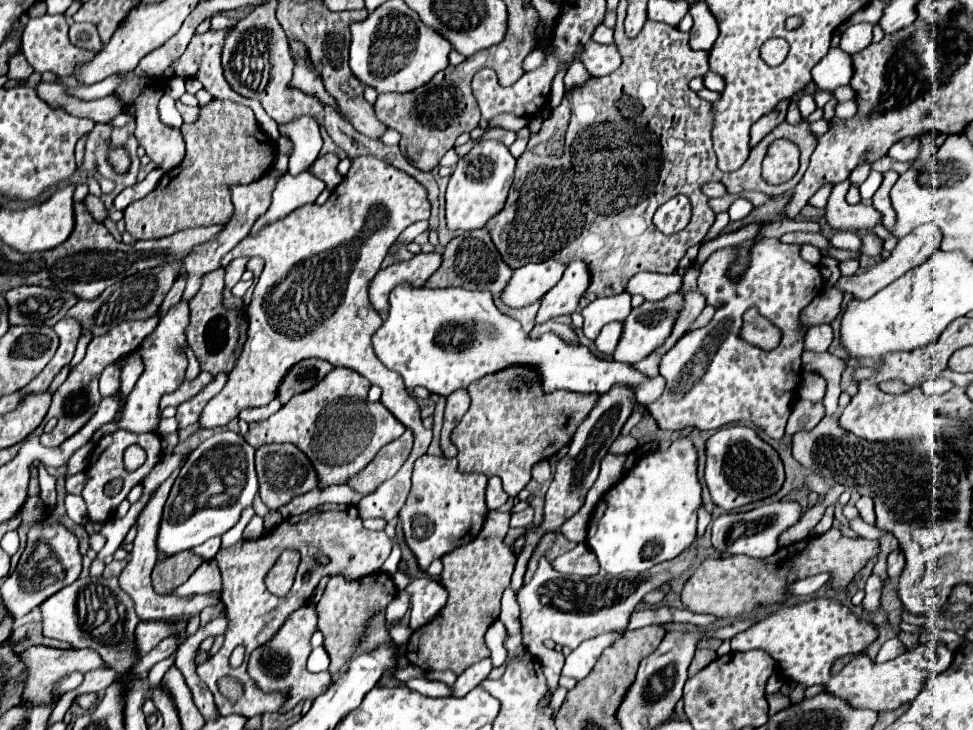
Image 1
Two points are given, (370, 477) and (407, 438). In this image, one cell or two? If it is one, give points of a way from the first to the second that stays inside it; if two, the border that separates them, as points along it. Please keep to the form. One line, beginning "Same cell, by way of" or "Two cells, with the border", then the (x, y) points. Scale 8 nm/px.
Same cell, by way of (383, 456)

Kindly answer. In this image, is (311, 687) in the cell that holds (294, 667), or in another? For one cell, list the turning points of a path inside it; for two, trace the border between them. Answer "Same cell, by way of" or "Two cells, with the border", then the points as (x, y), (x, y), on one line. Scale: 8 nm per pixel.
Same cell, by way of (298, 681)

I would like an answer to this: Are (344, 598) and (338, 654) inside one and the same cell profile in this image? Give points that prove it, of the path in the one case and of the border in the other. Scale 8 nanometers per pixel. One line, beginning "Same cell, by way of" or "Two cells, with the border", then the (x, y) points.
Same cell, by way of (333, 623)

